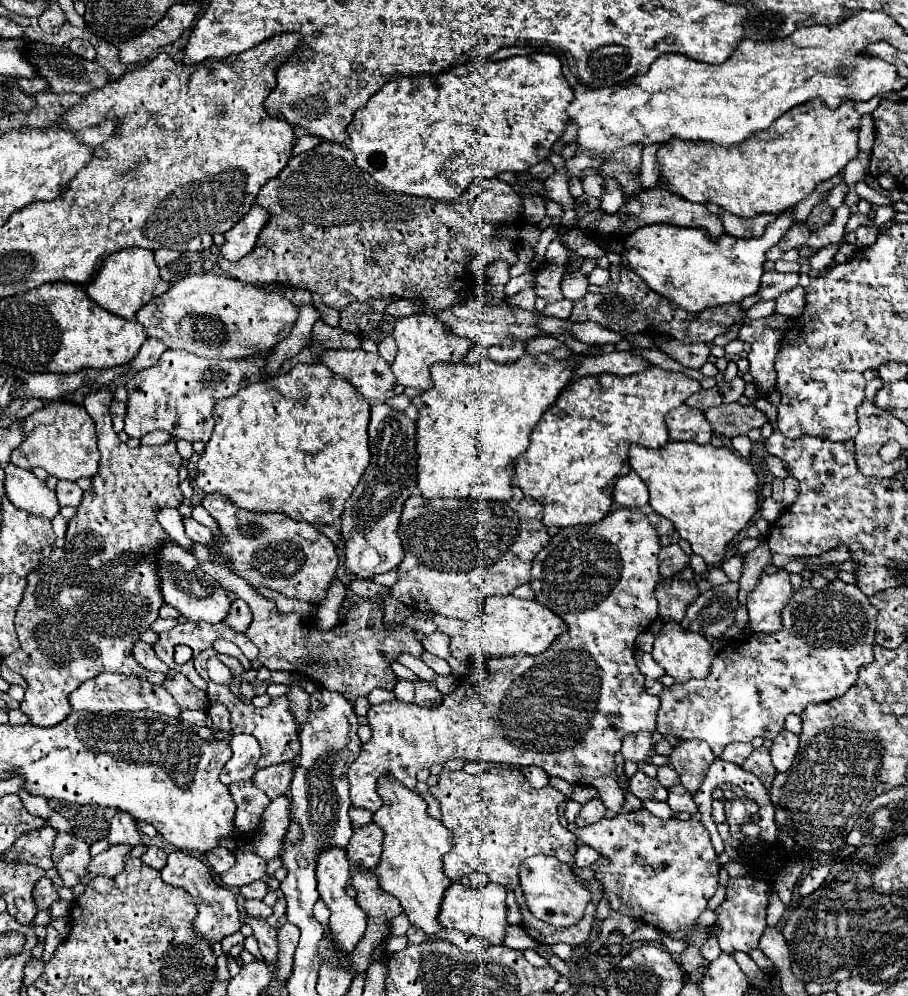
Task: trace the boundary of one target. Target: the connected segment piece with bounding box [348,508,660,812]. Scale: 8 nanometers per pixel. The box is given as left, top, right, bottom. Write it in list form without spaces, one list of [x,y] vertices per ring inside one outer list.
[[[634,508],[612,510],[596,524],[568,526],[552,536],[550,544],[534,558],[530,588],[540,604],[566,622],[568,630],[564,636],[556,638],[552,646],[538,656],[470,660],[468,674],[460,680],[456,690],[442,696],[442,704],[432,710],[398,700],[372,706],[368,710],[372,738],[362,744],[360,758],[354,760],[348,770],[352,806],[376,812],[380,808],[376,786],[378,778],[384,774],[416,790],[416,774],[422,768],[462,758],[464,762],[503,763],[514,768],[540,766],[548,776],[564,778],[570,784],[594,786],[608,810],[622,812],[624,790],[616,780],[614,756],[628,734],[640,730],[654,732],[656,714],[660,710],[660,698],[644,690],[646,678],[640,674],[634,660],[636,636],[658,618],[658,602],[654,596],[660,582],[658,550],[660,542],[656,530],[650,526],[648,518]]]

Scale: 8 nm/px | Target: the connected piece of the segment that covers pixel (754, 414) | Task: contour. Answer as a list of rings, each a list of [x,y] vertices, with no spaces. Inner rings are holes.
[[[740,402],[720,404],[704,412],[714,432],[726,438],[734,438],[740,434],[748,434],[752,428],[762,428],[768,418],[756,406],[742,406]]]

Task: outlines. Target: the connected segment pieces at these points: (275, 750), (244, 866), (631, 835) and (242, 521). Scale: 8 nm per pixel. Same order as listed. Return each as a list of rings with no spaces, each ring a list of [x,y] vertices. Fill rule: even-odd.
[[[210,648],[210,650],[204,650],[200,652],[196,658],[194,658],[194,668],[196,672],[206,680],[208,688],[206,690],[207,697],[210,698],[210,702],[224,702],[224,706],[230,710],[230,724],[232,724],[232,732],[244,732],[244,734],[252,734],[258,742],[260,742],[260,748],[262,748],[262,758],[258,760],[260,768],[266,768],[266,766],[274,766],[274,764],[282,764],[282,762],[290,762],[298,752],[300,752],[300,740],[298,740],[298,732],[296,732],[296,724],[294,724],[294,718],[290,716],[290,710],[288,710],[288,700],[284,696],[280,698],[272,698],[270,706],[266,708],[256,708],[254,704],[244,704],[228,686],[220,686],[220,684],[214,684],[206,674],[206,660],[211,656],[216,656],[216,652]]]
[[[236,850],[236,866],[232,870],[228,870],[226,874],[222,874],[222,882],[232,888],[232,886],[244,886],[248,882],[254,880],[264,880],[268,882],[270,890],[278,890],[280,882],[276,878],[266,878],[264,870],[266,870],[266,860],[256,856],[254,852],[244,852],[244,850]]]
[[[642,808],[582,826],[576,830],[576,836],[602,856],[610,858],[608,866],[596,866],[596,878],[604,884],[604,894],[610,898],[610,908],[634,920],[652,924],[666,934],[688,930],[684,934],[684,942],[688,942],[688,946],[680,954],[680,964],[688,974],[698,970],[706,962],[700,948],[707,940],[708,928],[692,928],[696,926],[698,916],[706,910],[710,896],[718,890],[720,870],[708,830],[700,822],[700,812],[688,822],[682,822],[676,818],[656,818]]]
[[[206,494],[202,500],[202,506],[218,522],[218,528],[220,528],[220,538],[214,538],[214,542],[208,544],[208,550],[214,556],[212,562],[222,564],[228,570],[234,570],[234,574],[244,578],[254,590],[270,588],[280,592],[286,598],[296,598],[310,604],[320,604],[326,598],[336,578],[338,554],[332,540],[320,534],[320,530],[316,530],[312,524],[288,518],[286,514],[280,514],[280,512],[240,510],[238,506],[232,506],[232,502],[228,502],[228,498],[224,498],[222,494]]]

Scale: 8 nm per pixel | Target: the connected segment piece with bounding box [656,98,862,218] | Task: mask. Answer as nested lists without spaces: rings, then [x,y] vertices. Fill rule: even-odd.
[[[816,98],[788,110],[768,130],[738,146],[724,148],[700,140],[672,138],[656,154],[660,176],[668,180],[670,192],[690,202],[714,202],[742,218],[766,212],[782,214],[812,194],[820,182],[840,174],[858,156],[860,120],[854,102],[842,102],[836,110],[830,110]]]

